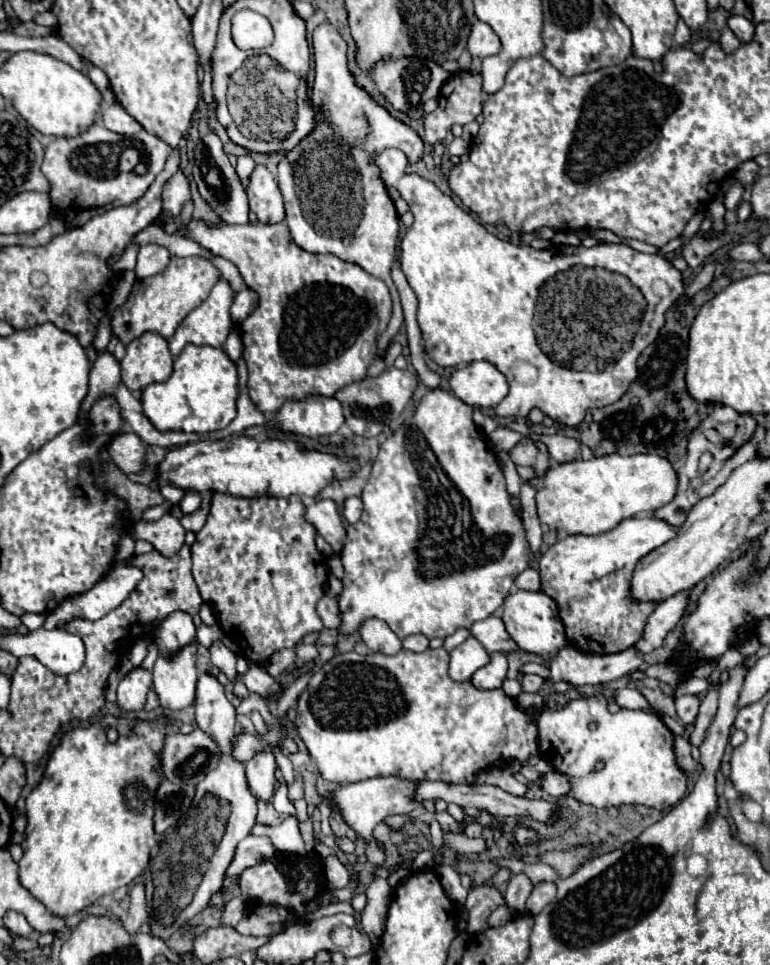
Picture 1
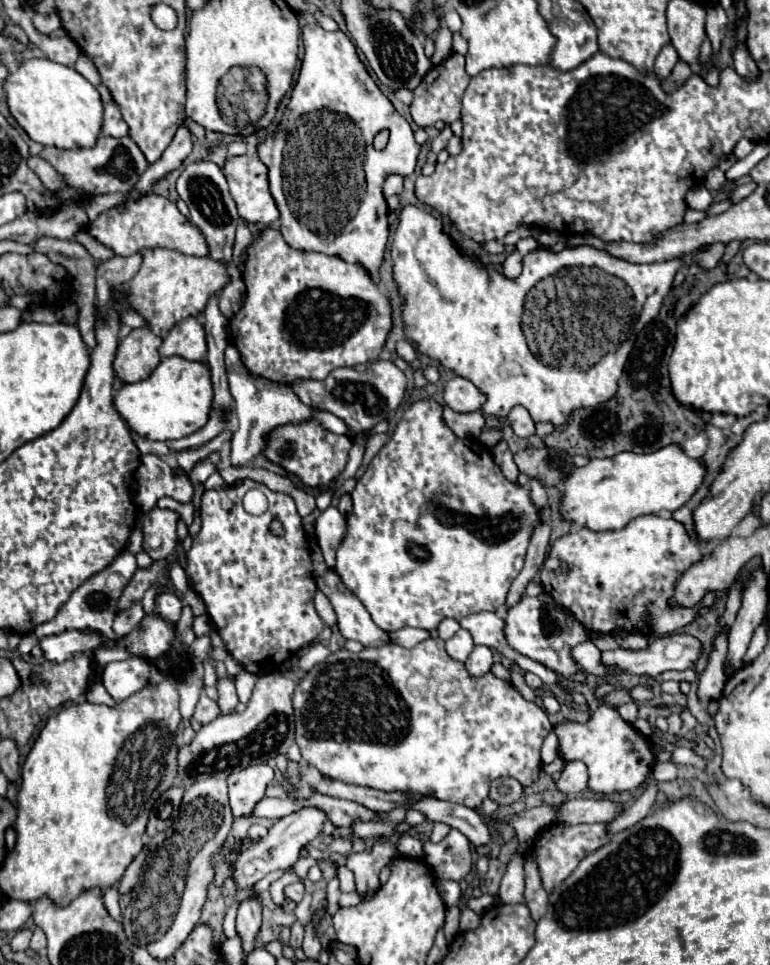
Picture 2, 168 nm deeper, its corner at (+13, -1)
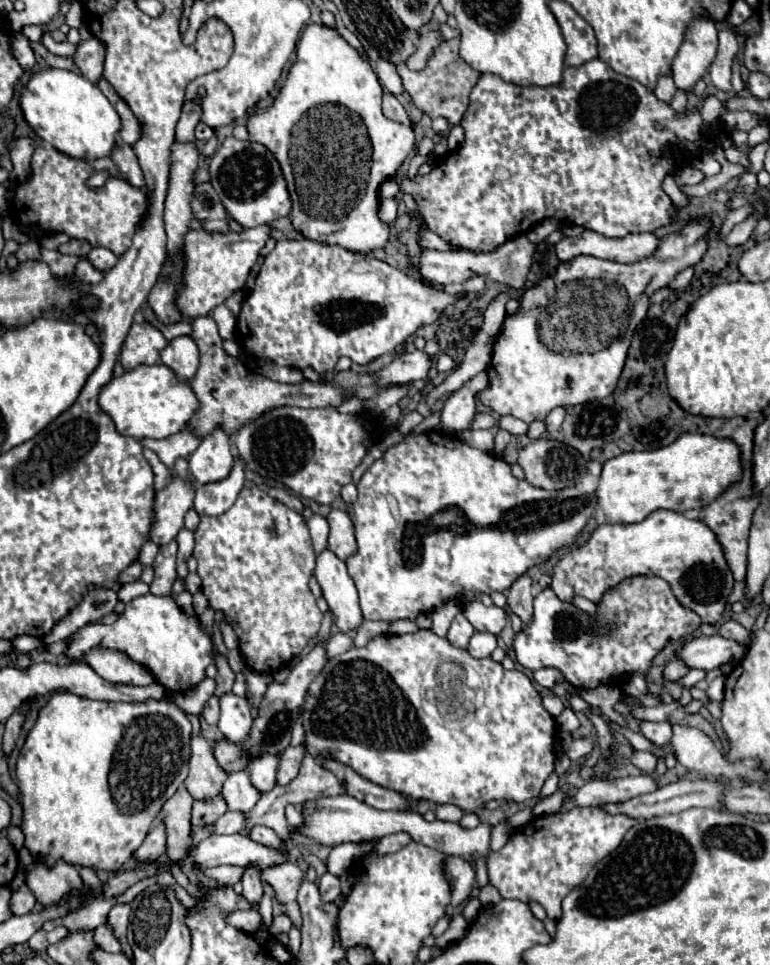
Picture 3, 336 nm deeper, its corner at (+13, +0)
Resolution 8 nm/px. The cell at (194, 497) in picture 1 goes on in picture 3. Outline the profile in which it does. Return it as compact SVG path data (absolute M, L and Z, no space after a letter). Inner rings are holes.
M144 449L144 459L150 463L152 471L154 471L154 487L156 491L162 489L164 485L168 485L168 481L172 479L172 473L168 471L168 467L156 457L156 453L152 453L150 449Z

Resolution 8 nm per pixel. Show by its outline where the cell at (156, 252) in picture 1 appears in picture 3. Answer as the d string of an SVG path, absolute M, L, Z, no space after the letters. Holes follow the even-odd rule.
M94 247L88 253L88 259L96 269L102 269L102 271L110 271L118 261L118 257L110 249L104 249L104 247Z

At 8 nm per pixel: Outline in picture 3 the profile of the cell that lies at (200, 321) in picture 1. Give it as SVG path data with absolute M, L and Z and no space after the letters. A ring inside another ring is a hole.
M176 337L160 353L162 363L182 381L192 381L198 371L198 347L192 337Z

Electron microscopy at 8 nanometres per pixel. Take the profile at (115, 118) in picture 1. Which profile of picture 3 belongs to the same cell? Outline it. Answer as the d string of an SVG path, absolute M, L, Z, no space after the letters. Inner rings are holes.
M122 99L116 103L116 111L118 111L120 119L122 119L120 139L122 139L124 143L128 143L128 145L134 145L134 143L140 139L140 135L142 135L142 123L140 123L138 117L130 111L128 103L122 101Z

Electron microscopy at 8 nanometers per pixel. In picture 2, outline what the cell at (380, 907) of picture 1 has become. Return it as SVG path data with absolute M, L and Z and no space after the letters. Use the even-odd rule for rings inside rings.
M378 840L370 850L350 854L346 866L356 876L356 890L360 896L374 894L380 888L378 874L394 854L396 854L396 846L388 840Z

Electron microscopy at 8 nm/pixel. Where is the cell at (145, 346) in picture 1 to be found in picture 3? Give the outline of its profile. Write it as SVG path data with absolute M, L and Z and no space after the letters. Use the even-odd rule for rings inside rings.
M134 323L124 339L120 351L120 363L126 371L138 365L156 365L160 351L168 345L164 335L152 323Z

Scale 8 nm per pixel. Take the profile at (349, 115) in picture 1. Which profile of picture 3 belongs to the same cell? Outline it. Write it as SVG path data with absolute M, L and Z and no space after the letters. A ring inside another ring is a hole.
M310 23L304 27L296 59L280 87L274 103L266 109L254 109L248 115L248 133L256 143L266 145L276 153L290 197L294 201L290 219L306 239L340 245L350 251L378 249L388 241L388 225L378 219L378 187L394 177L402 161L414 149L416 139L412 127L390 121L382 109L382 87L370 63L366 63L344 37L326 25Z

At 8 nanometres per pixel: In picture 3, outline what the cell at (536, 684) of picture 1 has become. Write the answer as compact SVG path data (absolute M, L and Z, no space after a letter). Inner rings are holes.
M554 667L534 671L534 679L536 679L538 685L542 685L542 687L546 687L546 689L554 689L558 683L566 683L566 679L564 679L564 675L560 673L560 669L554 669Z

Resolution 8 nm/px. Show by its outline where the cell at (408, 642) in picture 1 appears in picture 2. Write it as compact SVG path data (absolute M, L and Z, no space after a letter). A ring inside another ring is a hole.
M400 628L396 632L390 632L392 642L400 644L402 648L414 648L418 642L426 640L430 634L426 630L418 630L418 628Z

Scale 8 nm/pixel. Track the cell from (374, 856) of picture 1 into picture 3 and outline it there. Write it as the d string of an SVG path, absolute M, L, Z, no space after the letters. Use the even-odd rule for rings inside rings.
M290 804L286 807L285 816L288 824L292 827L304 824L304 817L302 817L300 809L294 805Z

